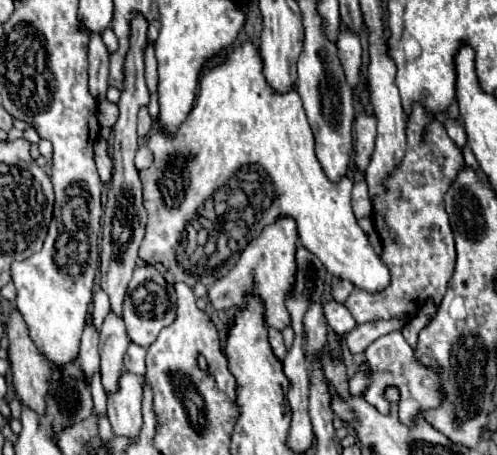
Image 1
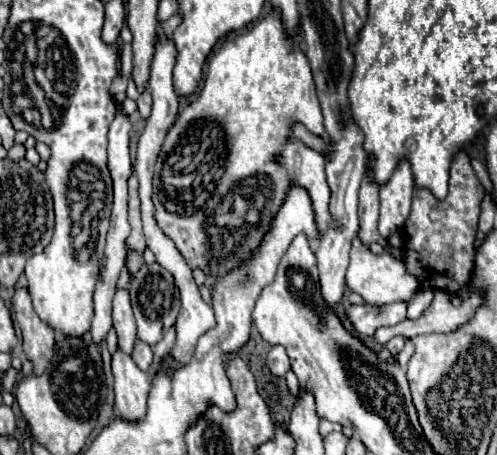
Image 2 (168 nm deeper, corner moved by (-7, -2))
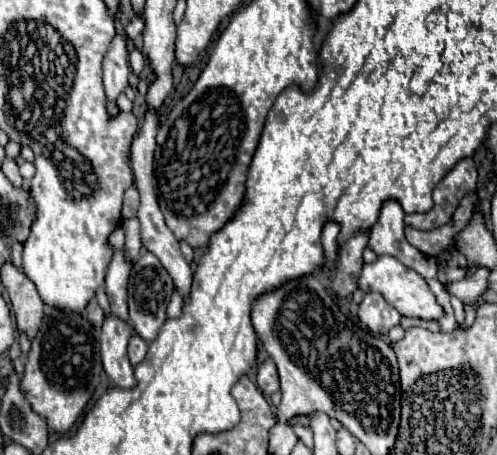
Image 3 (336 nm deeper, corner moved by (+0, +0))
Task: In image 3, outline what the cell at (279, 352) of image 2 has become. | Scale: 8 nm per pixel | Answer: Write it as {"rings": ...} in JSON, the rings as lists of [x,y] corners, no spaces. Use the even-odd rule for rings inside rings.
{"rings":[[[267,359],[267,361],[263,361],[263,363],[259,365],[257,385],[259,385],[259,389],[261,389],[267,397],[271,397],[275,391],[279,391],[279,375],[277,375],[277,369],[275,369],[275,365],[273,365],[271,359]]]}

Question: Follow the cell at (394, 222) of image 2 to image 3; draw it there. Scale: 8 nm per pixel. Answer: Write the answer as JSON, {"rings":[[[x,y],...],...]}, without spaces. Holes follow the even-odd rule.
{"rings":[[[385,201],[385,205],[381,207],[381,213],[379,213],[377,223],[371,227],[367,247],[373,249],[377,255],[391,255],[391,257],[399,259],[403,265],[407,265],[409,269],[415,269],[421,277],[425,277],[425,281],[429,283],[429,287],[433,289],[433,293],[437,295],[439,303],[441,303],[443,309],[445,309],[445,317],[441,317],[441,321],[439,321],[441,333],[449,333],[449,331],[453,331],[459,323],[457,323],[455,317],[453,317],[453,307],[451,307],[451,303],[449,303],[449,295],[443,291],[443,287],[441,287],[441,283],[439,283],[439,279],[437,279],[437,263],[435,263],[435,257],[425,257],[419,249],[415,249],[413,245],[407,243],[405,233],[403,233],[403,229],[405,229],[403,217],[405,217],[405,213],[403,213],[403,209],[401,209],[401,205],[399,205],[397,201]]]}

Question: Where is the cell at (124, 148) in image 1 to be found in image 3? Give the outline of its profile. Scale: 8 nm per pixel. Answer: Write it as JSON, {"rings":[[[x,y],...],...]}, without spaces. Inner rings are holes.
{"rings":[[[129,187],[125,191],[125,201],[123,201],[123,219],[135,217],[137,215],[137,205],[139,205],[139,193],[135,187]]]}

